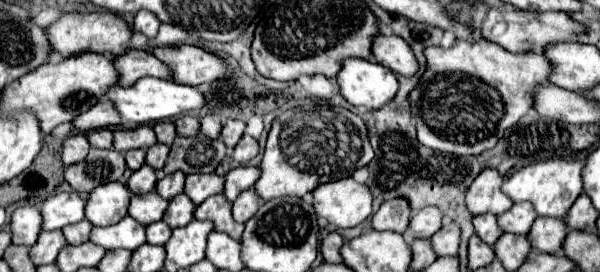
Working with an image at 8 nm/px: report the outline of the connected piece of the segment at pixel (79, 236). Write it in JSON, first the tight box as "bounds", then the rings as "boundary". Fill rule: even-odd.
{"bounds":[63,220,93,244],"boundary":[[[81,220],[77,224],[69,224],[63,228],[63,234],[67,236],[67,242],[69,244],[83,244],[89,240],[89,234],[91,234],[91,228],[93,224],[89,220]]]}

